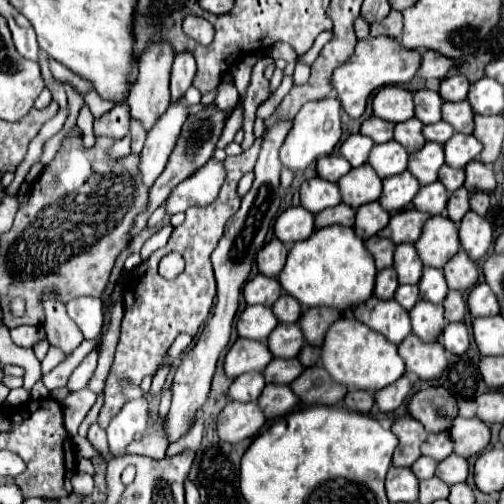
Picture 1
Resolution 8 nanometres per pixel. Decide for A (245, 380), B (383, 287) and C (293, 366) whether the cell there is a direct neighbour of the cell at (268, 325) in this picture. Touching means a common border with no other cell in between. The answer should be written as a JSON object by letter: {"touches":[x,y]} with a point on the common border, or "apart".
{"A":"apart","B":"apart","C":"apart"}

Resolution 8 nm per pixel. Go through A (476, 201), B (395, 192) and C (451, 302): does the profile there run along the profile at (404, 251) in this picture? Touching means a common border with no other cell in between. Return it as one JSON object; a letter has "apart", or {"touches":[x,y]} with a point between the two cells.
{"A":"apart","B":"apart","C":"apart"}

